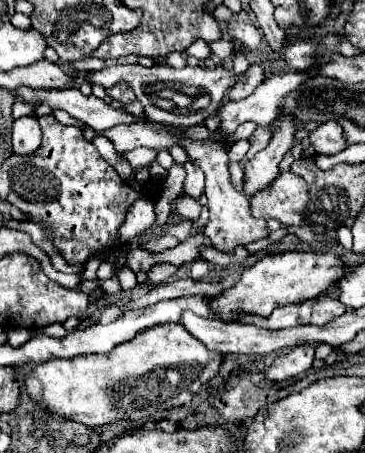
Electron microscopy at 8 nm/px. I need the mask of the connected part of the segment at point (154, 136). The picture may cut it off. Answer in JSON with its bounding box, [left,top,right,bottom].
[102,122,230,152]

